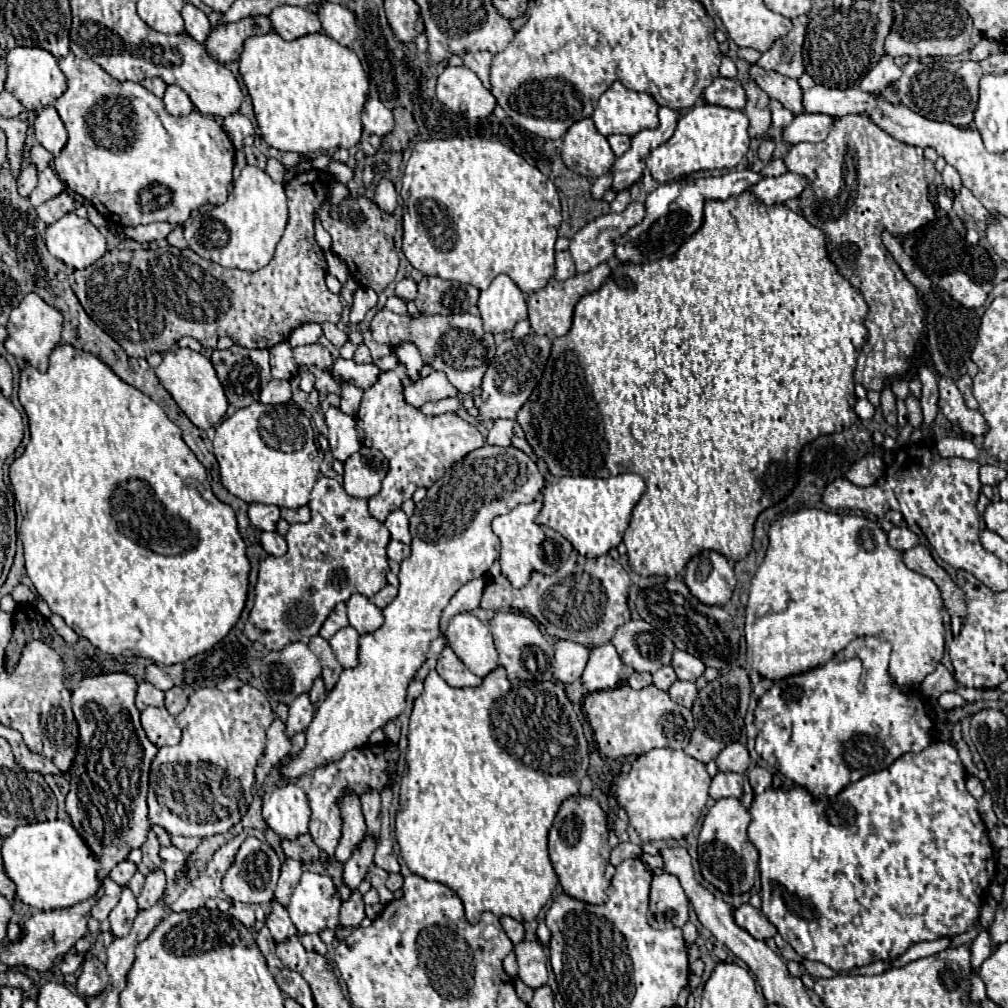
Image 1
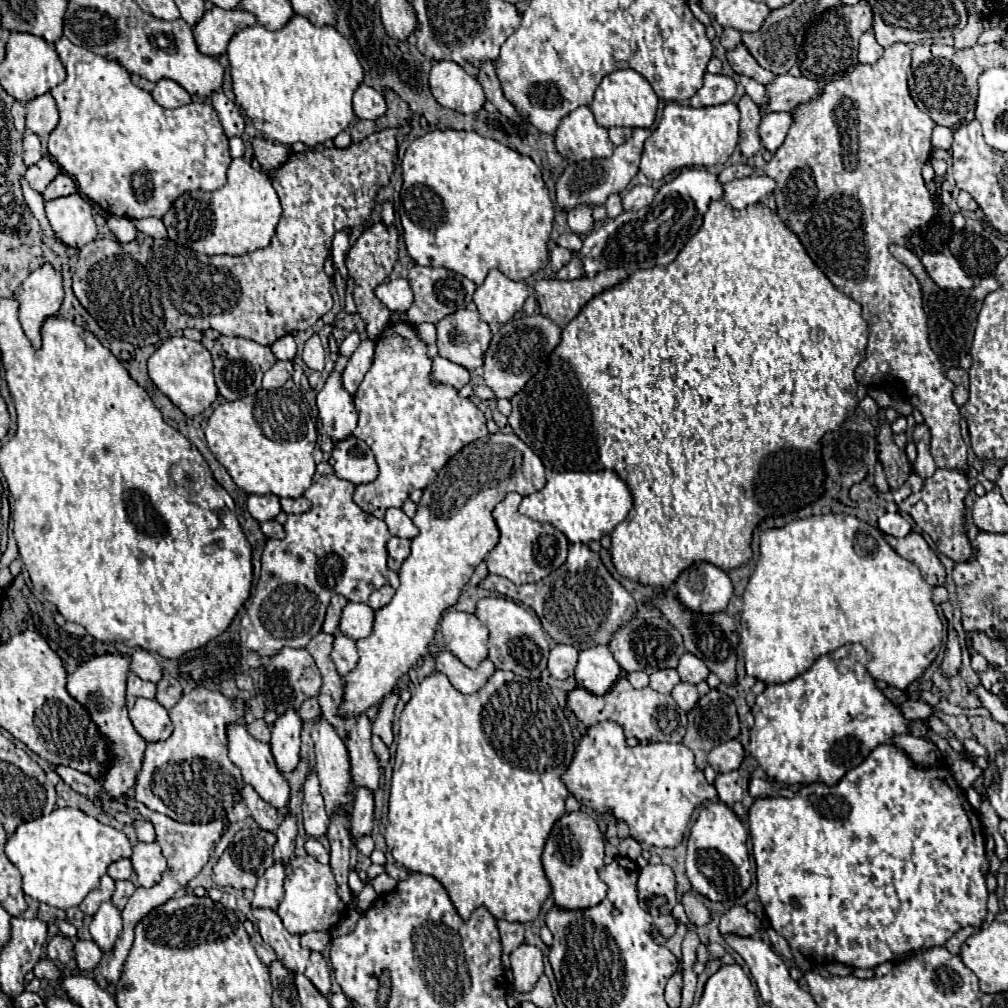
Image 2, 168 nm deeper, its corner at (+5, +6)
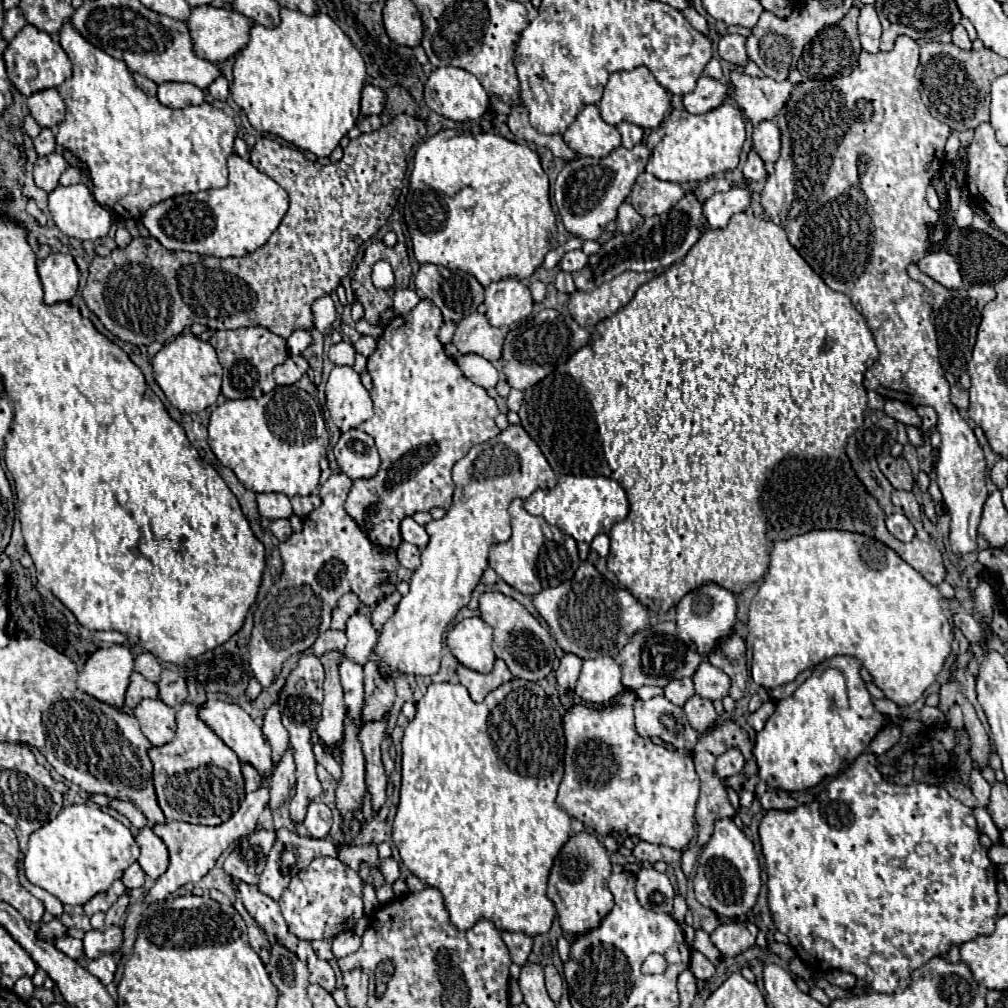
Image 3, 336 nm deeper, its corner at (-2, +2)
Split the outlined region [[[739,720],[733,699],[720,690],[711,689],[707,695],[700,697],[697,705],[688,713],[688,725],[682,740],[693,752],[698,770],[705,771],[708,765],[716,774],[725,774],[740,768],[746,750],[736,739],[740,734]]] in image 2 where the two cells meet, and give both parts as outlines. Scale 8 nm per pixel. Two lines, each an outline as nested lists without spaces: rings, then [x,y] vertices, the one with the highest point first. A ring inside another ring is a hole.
[[[711,689],[707,695],[700,697],[697,705],[688,713],[688,725],[682,740],[682,743],[693,752],[695,766],[698,770],[705,771],[708,765],[708,754],[712,748],[739,736],[741,725],[739,720],[733,699],[727,697],[720,690]]]
[[[728,740],[724,744],[718,744],[712,748],[708,754],[708,766],[716,774],[725,774],[738,770],[744,761],[745,752],[743,745],[739,740]]]

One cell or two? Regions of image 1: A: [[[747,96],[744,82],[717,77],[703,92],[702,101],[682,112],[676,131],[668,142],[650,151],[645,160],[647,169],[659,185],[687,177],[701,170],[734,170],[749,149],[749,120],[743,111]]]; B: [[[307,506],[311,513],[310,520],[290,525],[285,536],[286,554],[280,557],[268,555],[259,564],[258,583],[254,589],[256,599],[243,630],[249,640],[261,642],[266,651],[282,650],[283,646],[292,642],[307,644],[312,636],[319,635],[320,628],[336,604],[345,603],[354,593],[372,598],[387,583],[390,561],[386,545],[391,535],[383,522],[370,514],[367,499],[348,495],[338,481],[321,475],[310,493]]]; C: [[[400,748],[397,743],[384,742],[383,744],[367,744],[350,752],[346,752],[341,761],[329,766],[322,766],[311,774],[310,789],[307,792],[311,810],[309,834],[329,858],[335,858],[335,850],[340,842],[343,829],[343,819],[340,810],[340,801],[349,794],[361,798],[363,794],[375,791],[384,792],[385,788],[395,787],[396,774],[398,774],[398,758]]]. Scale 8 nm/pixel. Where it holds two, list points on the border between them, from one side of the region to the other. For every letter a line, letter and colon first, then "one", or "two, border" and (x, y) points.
A: two, border (702, 101), (722, 105), (742, 110)
B: one
C: one

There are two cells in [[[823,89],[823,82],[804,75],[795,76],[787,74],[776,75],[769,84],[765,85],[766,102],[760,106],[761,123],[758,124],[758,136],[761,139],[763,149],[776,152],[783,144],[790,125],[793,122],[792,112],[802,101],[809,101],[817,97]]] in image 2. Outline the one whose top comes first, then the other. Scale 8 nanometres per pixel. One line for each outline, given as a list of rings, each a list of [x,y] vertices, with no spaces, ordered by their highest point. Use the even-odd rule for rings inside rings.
[[[789,73],[776,75],[772,81],[769,81],[769,84],[765,85],[766,102],[760,106],[760,113],[762,115],[780,112],[792,113],[795,107],[802,104],[802,101],[809,101],[813,97],[817,97],[822,89],[823,82],[814,78],[805,77],[804,75],[796,78],[795,76],[789,75]]]
[[[788,112],[761,115],[761,123],[758,124],[758,136],[761,139],[763,149],[776,152],[787,137],[792,122],[792,113]]]

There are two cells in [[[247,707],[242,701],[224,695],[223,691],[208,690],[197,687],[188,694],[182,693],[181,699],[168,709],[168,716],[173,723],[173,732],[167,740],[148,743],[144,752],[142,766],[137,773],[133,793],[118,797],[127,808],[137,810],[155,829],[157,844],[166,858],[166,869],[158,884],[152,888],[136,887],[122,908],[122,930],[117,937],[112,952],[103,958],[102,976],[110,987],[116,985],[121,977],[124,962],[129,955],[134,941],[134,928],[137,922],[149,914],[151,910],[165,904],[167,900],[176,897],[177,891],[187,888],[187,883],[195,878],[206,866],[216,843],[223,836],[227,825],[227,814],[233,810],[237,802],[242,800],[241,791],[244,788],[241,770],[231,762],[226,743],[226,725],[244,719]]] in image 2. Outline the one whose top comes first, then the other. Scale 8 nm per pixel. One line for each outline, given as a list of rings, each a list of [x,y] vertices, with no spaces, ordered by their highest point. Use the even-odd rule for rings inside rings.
[[[197,687],[188,694],[182,693],[181,699],[168,709],[173,723],[173,732],[167,740],[148,743],[144,752],[142,766],[137,773],[133,795],[147,808],[189,824],[208,824],[213,820],[226,819],[229,811],[242,800],[244,788],[241,770],[231,762],[226,743],[226,725],[244,719],[247,707],[242,701],[224,695],[223,691]]]
[[[126,793],[122,797],[118,797],[119,802],[122,802],[127,808],[137,810],[143,818],[146,818],[155,829],[157,844],[159,844],[163,856],[166,858],[166,869],[163,872],[163,877],[158,884],[154,884],[152,888],[136,887],[135,892],[129,897],[127,904],[122,908],[122,930],[117,937],[116,944],[112,952],[103,958],[102,976],[110,987],[116,985],[116,982],[121,977],[124,962],[129,955],[134,941],[134,928],[137,922],[144,916],[149,914],[151,910],[165,904],[167,900],[176,897],[177,891],[182,888],[187,888],[187,883],[195,878],[202,868],[206,866],[216,843],[223,836],[226,829],[227,820],[213,820],[208,824],[189,824],[178,820],[173,820],[165,814],[154,812],[153,809],[147,808],[141,801],[137,801],[133,793]]]

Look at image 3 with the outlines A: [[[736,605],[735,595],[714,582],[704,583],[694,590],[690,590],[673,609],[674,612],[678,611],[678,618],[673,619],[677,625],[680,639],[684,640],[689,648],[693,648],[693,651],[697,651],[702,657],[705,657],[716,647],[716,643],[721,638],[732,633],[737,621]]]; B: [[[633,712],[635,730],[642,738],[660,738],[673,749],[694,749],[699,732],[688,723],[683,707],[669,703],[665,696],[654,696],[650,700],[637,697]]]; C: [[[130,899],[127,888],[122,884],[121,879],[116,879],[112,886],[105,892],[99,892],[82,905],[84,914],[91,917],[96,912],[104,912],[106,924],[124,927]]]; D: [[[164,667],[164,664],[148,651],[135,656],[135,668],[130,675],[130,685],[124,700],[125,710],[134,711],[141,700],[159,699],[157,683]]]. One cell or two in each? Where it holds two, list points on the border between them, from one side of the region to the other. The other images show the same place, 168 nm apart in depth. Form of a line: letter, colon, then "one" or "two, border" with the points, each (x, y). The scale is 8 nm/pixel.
A: one
B: one
C: two, border (127, 892), (121, 894), (104, 912)
D: two, border (134, 671), (141, 673), (147, 679), (156, 683)

